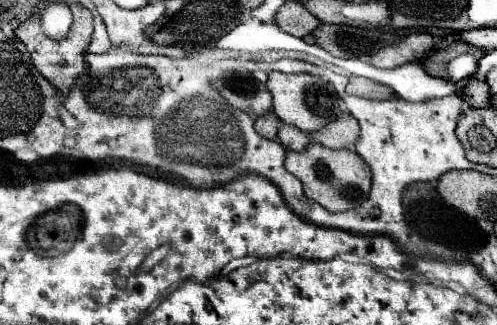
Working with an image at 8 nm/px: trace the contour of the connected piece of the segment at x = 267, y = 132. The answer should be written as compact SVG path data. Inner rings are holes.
M270 111L268 115L262 115L256 119L256 131L266 137L266 139L276 139L276 131L278 131L278 125L280 125L280 119Z

